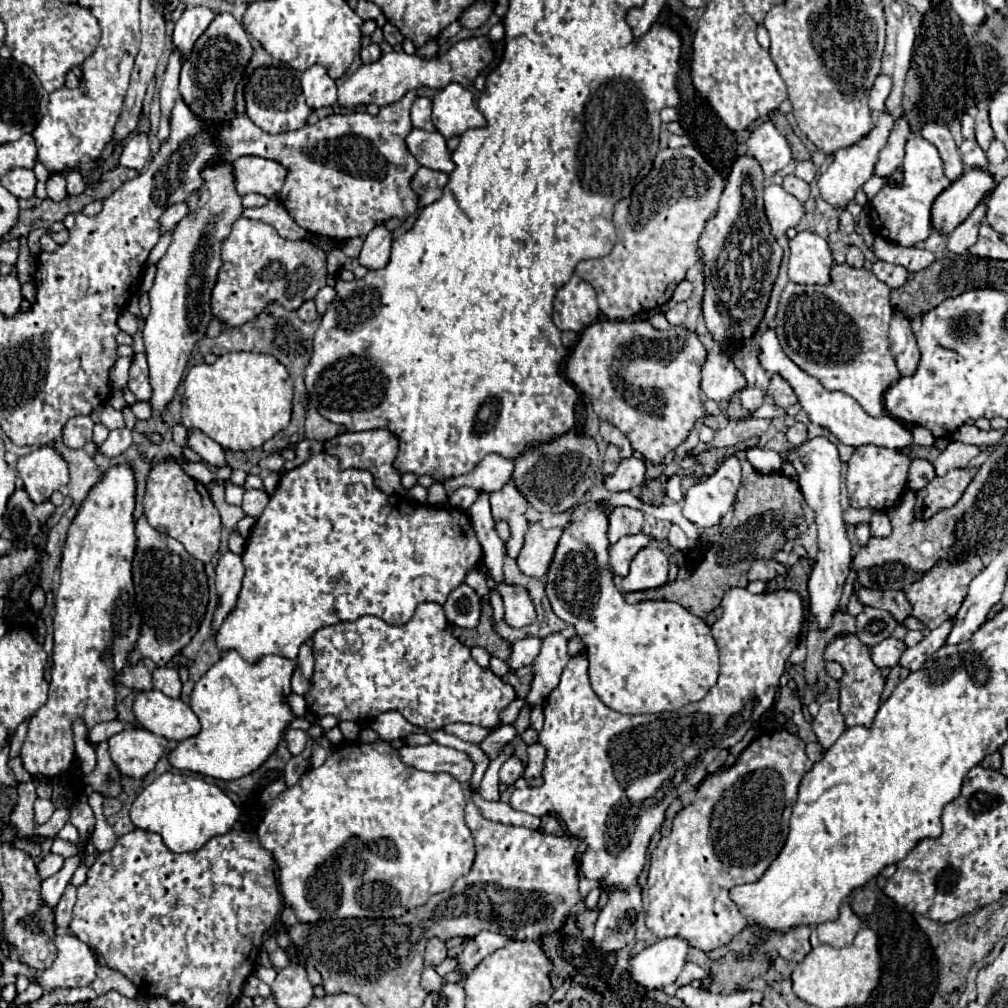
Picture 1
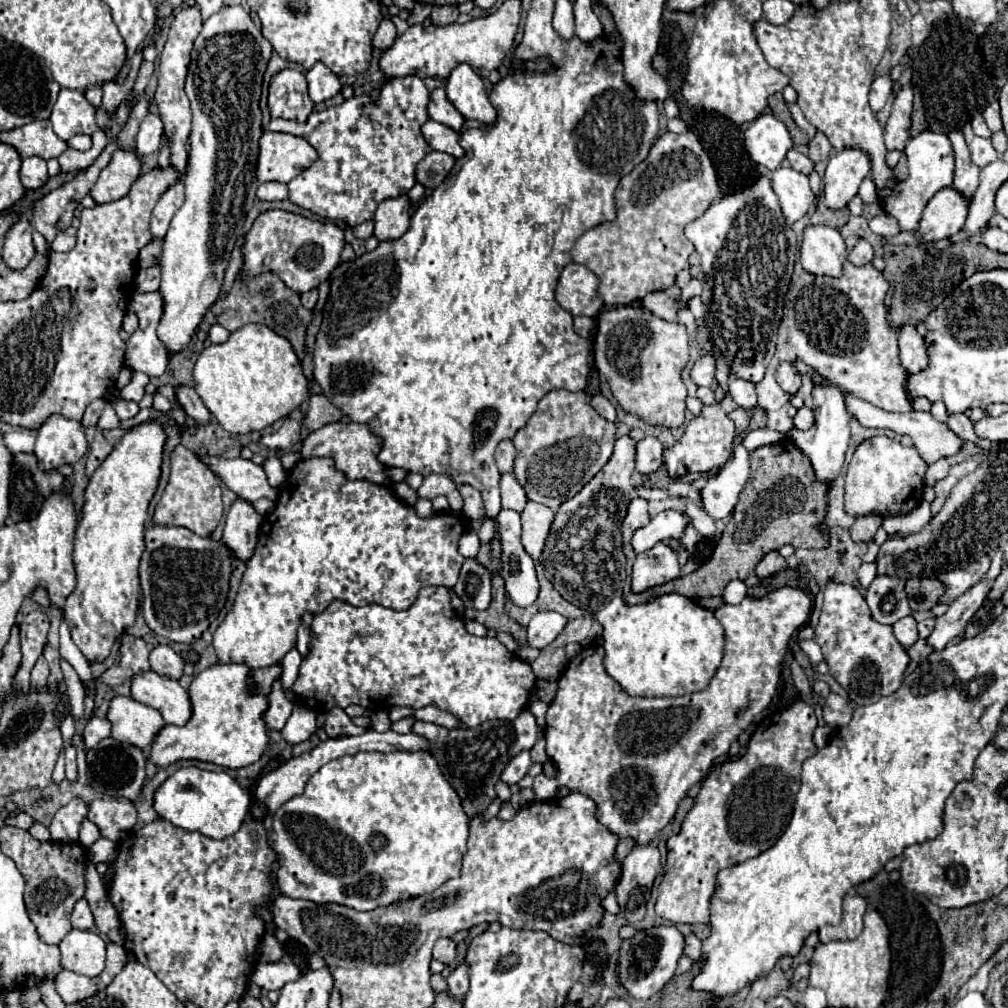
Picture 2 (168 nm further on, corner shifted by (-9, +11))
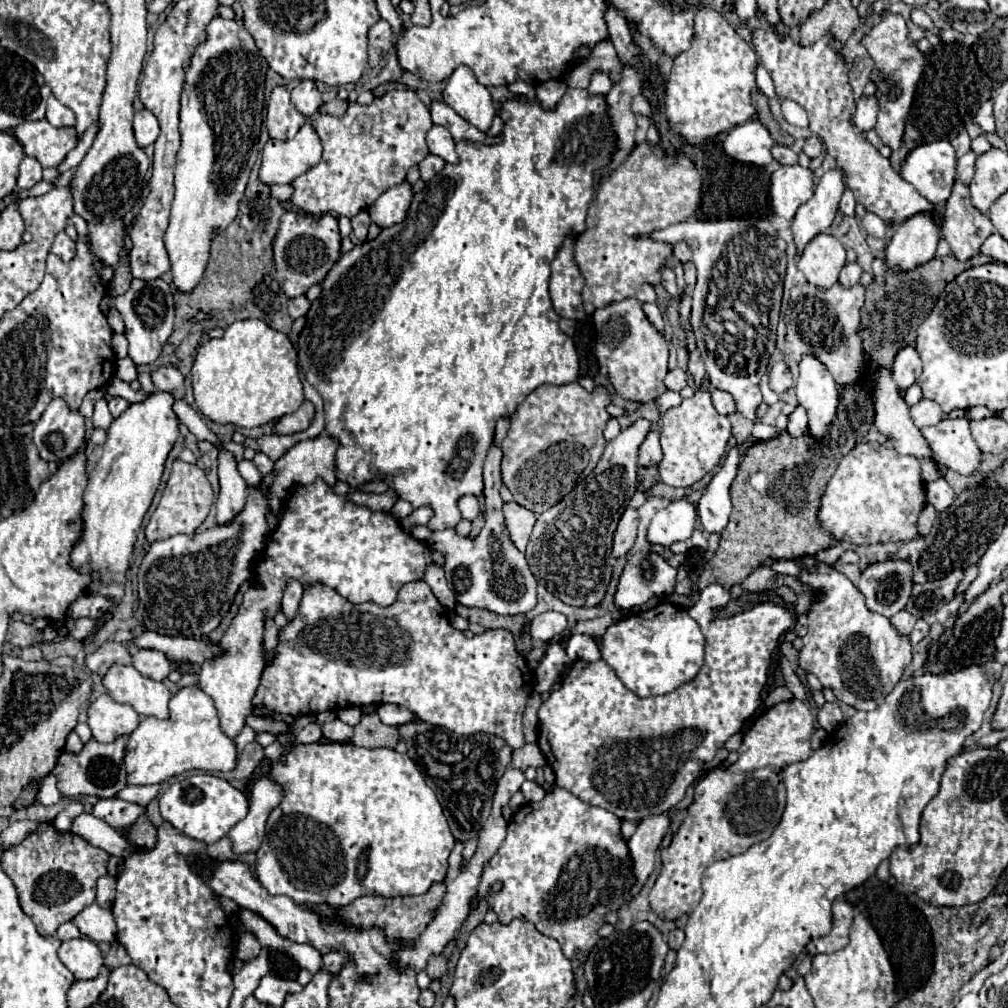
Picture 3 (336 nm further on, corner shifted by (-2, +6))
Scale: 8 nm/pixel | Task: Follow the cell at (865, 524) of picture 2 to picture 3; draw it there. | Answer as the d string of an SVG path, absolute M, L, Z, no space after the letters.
M837 544L837 546L833 546L833 548L825 548L825 550L817 552L815 558L817 558L819 562L823 562L823 564L829 564L829 562L835 562L841 554L843 554L843 550L841 550L841 546Z

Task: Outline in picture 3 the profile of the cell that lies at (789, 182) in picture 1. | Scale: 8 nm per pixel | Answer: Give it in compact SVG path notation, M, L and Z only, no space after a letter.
M775 144L771 148L771 154L779 164L795 164L797 162L797 154L791 148L783 146L783 144Z

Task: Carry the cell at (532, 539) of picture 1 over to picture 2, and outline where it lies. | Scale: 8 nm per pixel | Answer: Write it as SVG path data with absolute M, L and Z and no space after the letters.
M528 501L520 517L522 517L522 545L526 553L538 561L542 555L548 531L552 527L552 519L556 517L556 511L550 507L544 507L542 503Z

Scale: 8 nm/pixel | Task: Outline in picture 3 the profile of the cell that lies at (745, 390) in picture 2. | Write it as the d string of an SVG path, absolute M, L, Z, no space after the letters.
M713 390L713 392L711 392L711 400L713 400L713 406L715 406L715 410L717 410L719 414L729 416L729 414L735 412L735 400L733 400L727 392L723 392L723 390Z

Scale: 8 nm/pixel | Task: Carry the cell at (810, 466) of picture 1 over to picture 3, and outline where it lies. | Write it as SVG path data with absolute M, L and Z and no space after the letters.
M801 356L797 378L797 400L807 410L809 434L821 442L837 416L839 388L831 372L815 358Z

